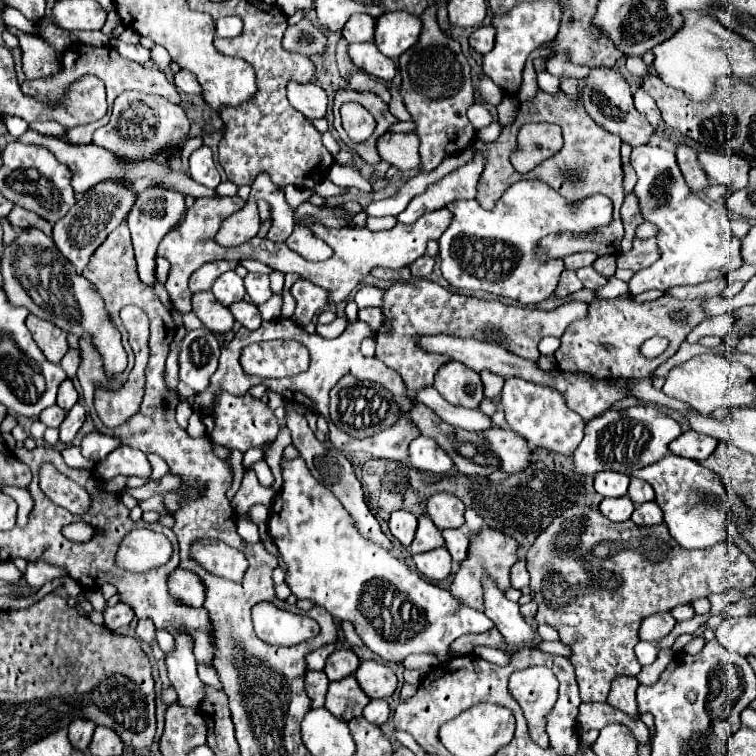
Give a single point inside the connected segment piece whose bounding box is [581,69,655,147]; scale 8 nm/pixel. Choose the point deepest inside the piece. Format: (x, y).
(606, 96)

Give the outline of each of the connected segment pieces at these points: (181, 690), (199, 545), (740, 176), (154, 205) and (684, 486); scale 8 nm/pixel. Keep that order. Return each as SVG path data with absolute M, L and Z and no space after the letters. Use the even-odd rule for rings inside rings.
M189 633L175 635L175 649L165 655L165 665L169 681L179 695L179 703L191 709L199 709L203 699L203 683L197 677L197 661Z
M217 539L191 543L189 557L209 573L238 583L248 568L248 561L242 552Z
M699 153L699 163L705 173L721 185L727 185L731 191L747 187L749 163L739 155L721 155L721 153Z
M149 187L143 193L137 193L135 205L131 207L131 213L127 215L129 229L131 229L131 241L135 249L135 261L137 261L137 273L139 279L147 285L153 285L157 281L155 277L155 251L159 241L165 233L169 233L185 215L185 199L177 191L167 191L163 187Z
M667 455L655 465L647 465L643 469L635 469L635 473L627 473L629 477L645 479L653 491L655 501L663 509L665 525L669 527L671 537L685 549L705 549L719 541L733 541L739 537L739 527L751 519L751 509L737 497L729 495L721 481L715 477L713 471L701 467L693 459ZM731 517L731 525L727 519Z

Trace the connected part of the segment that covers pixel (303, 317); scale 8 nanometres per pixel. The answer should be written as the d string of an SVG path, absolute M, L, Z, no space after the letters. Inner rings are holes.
M297 281L291 287L291 293L293 293L295 301L297 301L297 309L295 309L293 321L299 323L299 325L311 323L313 315L319 313L319 309L323 309L325 305L329 305L327 289L319 289L311 281Z

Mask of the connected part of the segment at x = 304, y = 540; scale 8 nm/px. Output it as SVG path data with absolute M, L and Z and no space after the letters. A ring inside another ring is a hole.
M301 457L285 461L281 467L283 487L273 499L267 527L271 541L277 545L285 563L285 583L297 599L309 599L315 605L325 607L335 619L353 623L363 643L385 661L403 661L411 653L433 653L435 657L445 659L449 645L457 637L467 633L483 633L493 627L493 621L485 613L455 601L447 589L425 581L391 551L367 541L355 529L355 521L351 523L351 515L343 509L341 501L309 473Z

